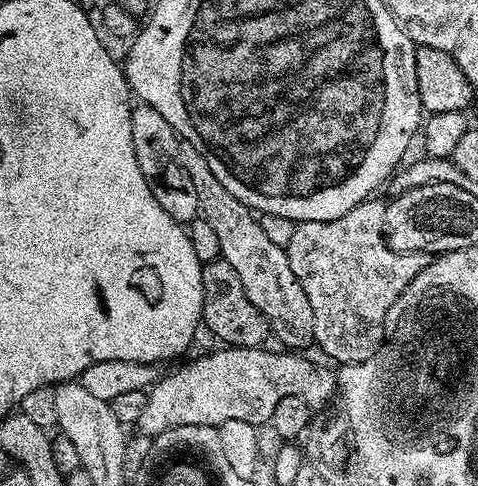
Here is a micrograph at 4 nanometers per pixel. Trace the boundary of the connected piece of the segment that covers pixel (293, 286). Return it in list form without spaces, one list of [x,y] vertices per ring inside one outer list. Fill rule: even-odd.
[[[182,142],[178,158],[184,164],[184,172],[188,172],[196,188],[201,217],[206,218],[208,224],[212,224],[216,237],[220,240],[222,259],[232,264],[232,268],[236,268],[236,276],[240,276],[240,284],[244,284],[244,292],[248,292],[248,300],[252,300],[252,304],[256,304],[256,308],[260,308],[260,312],[268,320],[271,335],[275,339],[279,338],[286,345],[283,347],[290,352],[305,351],[305,346],[313,347],[315,341],[312,304],[308,304],[308,296],[304,296],[304,288],[300,288],[300,280],[296,280],[296,272],[292,272],[292,264],[288,264],[285,249],[268,240],[264,228],[260,228],[255,211],[240,200],[236,200],[236,196],[232,196],[232,192],[228,192],[228,188],[224,188],[224,184],[220,184],[216,176],[212,176],[212,168],[208,168],[208,160],[204,160],[204,156],[200,156],[200,152],[192,148],[192,144]]]

